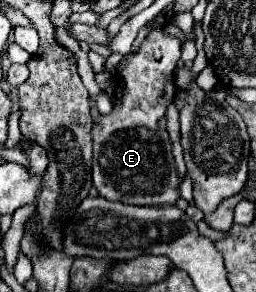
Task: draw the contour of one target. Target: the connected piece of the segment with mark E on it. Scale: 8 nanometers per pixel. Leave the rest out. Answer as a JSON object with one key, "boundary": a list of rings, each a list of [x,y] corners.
{"boundary":[[[152,24],[140,48],[134,54],[122,58],[122,62],[118,64],[118,78],[124,88],[122,100],[116,100],[114,110],[108,116],[100,116],[92,130],[92,146],[94,146],[92,182],[102,198],[132,204],[132,206],[174,206],[178,202],[182,178],[178,174],[172,156],[170,134],[158,126],[158,120],[166,114],[166,108],[176,98],[174,70],[180,60],[180,50],[182,50],[180,38],[166,34],[164,24]]]}

